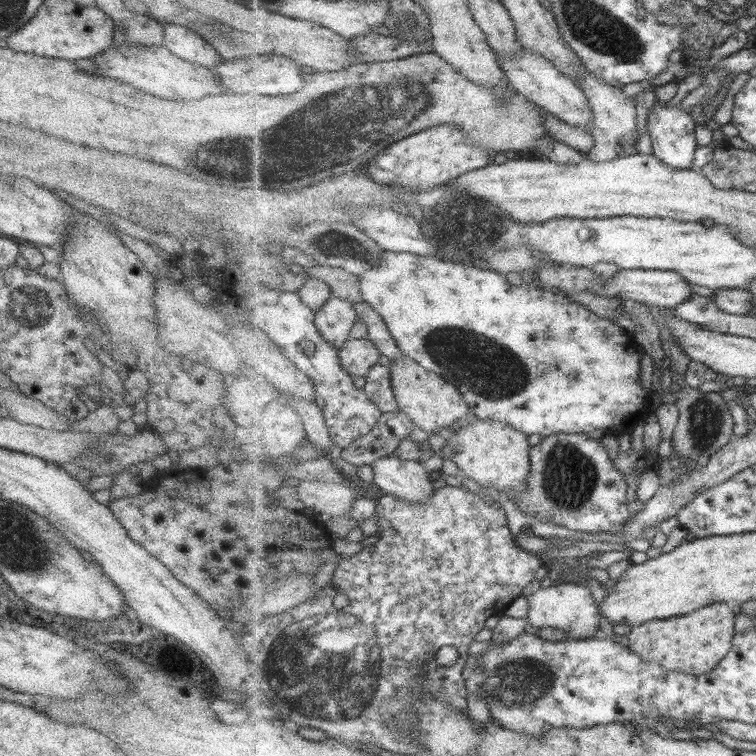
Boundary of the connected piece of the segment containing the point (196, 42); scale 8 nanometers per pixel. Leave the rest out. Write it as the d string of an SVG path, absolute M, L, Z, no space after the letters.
M171 23L163 27L164 40L162 46L177 58L195 62L195 64L205 66L205 68L211 68L221 60L217 56L217 52L195 31Z

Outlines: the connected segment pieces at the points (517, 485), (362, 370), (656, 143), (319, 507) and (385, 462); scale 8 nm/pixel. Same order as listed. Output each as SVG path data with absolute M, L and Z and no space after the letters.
M477 418L472 423L459 424L455 434L446 441L446 445L439 452L445 460L455 462L462 476L470 477L483 487L491 487L501 493L509 494L509 492L523 492L526 487L531 472L531 449L530 435L499 421L486 421Z
M350 338L338 352L342 367L351 377L368 377L382 352L367 339Z
M651 100L647 127L653 154L676 169L689 169L695 160L695 120L679 105L666 106Z
M301 481L297 486L299 499L317 517L348 516L358 500L358 491L351 486L330 481Z
M393 454L376 460L371 467L374 472L373 483L381 488L384 494L405 499L407 502L426 503L432 499L437 489L437 484L432 482L429 472L419 461L408 461Z

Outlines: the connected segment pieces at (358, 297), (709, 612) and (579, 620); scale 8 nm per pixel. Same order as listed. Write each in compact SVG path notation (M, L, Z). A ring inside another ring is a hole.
M314 265L310 269L306 269L307 274L314 279L319 279L326 283L331 290L331 296L337 296L352 304L365 302L361 294L361 278L347 272L341 268L331 266Z
M716 602L691 614L665 620L655 619L642 625L635 625L627 633L629 647L645 662L658 664L667 674L670 672L686 672L691 676L709 674L730 653L734 645L735 612L732 612L731 608L732 604L727 602Z
M580 579L552 584L550 587L539 588L526 596L529 601L528 620L536 628L558 628L568 634L568 640L585 640L601 636L599 630L599 606L593 598L593 592Z

